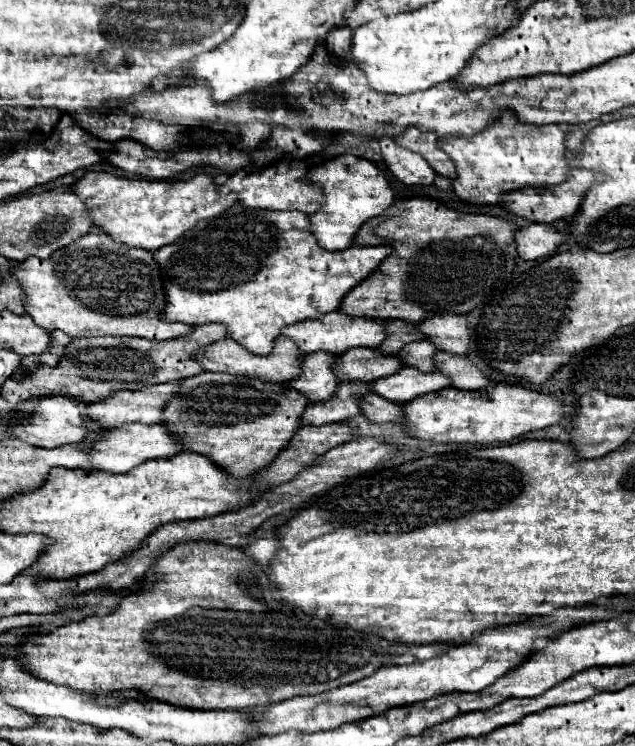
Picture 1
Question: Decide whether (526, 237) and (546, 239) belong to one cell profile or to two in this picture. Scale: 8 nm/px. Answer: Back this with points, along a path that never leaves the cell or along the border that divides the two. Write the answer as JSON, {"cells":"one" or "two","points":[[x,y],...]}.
{"cells":"one","points":[[545,238]]}

